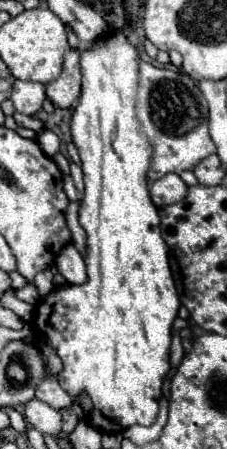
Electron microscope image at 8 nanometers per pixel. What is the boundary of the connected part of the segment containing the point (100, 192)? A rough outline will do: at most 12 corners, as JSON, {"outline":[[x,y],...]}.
{"outline":[[80,51],[82,285],[36,307],[98,431],[152,425],[180,299],[140,53]]}

